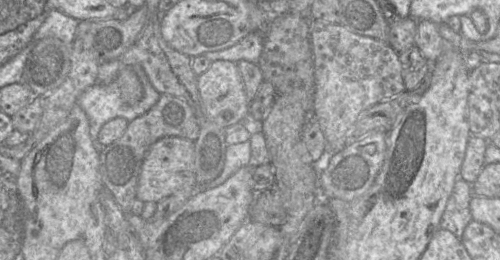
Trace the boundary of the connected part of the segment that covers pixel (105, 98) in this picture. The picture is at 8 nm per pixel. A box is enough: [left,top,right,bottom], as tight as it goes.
[77,65,161,153]

